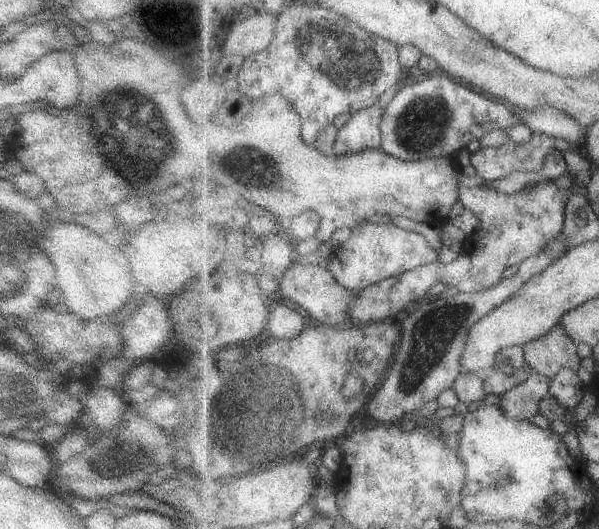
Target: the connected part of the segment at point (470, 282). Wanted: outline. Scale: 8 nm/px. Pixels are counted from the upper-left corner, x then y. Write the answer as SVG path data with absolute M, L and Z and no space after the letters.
M462 170L460 200L480 219L480 227L474 232L461 257L448 264L437 261L406 274L395 276L357 292L358 297L350 305L351 319L356 323L366 321L382 322L395 313L423 303L428 291L436 283L455 286L461 292L478 292L489 289L505 279L503 273L509 267L518 266L534 255L540 254L557 236L563 233L566 211L571 194L561 189L553 181L529 185L528 190L514 194L503 193L487 187L486 178L481 174L466 174Z

